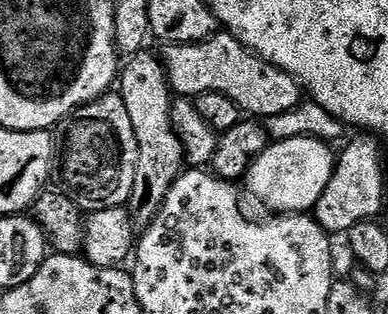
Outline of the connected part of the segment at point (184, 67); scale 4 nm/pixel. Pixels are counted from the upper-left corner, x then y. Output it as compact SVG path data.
M217 33L197 43L174 43L163 50L164 72L168 75L169 88L177 96L222 93L230 97L245 116L260 121L284 113L286 109L294 109L302 101L300 85L290 73L266 62L261 55L255 55L227 33Z

